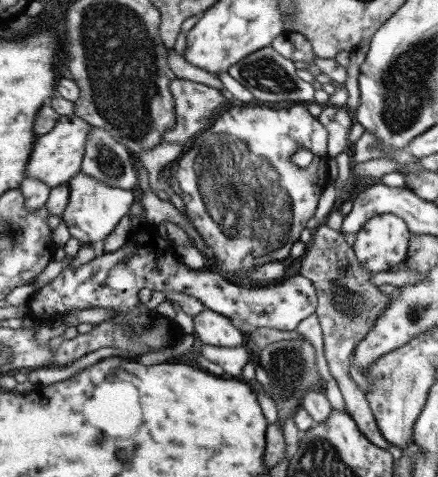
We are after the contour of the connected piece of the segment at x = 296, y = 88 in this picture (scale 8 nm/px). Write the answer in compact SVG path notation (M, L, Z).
M269 46L246 55L240 62L231 65L226 73L240 85L243 85L246 90L250 91L252 98L261 103L264 101L266 103L282 103L282 101L306 102L314 99L312 85L296 77L292 61L284 59Z

